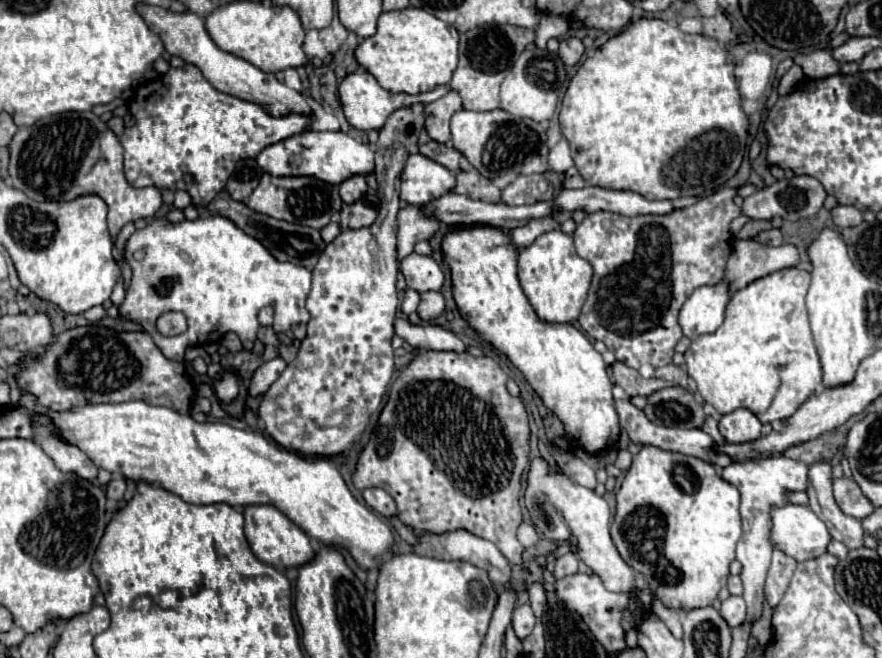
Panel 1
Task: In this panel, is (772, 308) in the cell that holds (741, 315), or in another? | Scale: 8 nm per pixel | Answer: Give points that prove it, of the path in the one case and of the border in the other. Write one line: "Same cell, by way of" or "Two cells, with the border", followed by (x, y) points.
Same cell, by way of (756, 319)

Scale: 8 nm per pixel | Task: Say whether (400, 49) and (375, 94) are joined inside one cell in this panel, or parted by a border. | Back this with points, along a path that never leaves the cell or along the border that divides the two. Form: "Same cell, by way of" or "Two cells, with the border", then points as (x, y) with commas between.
Two cells, with the border (359, 67), (370, 72), (378, 81), (378, 84), (384, 90), (388, 90), (391, 93), (418, 95), (436, 89), (441, 85), (448, 86)

